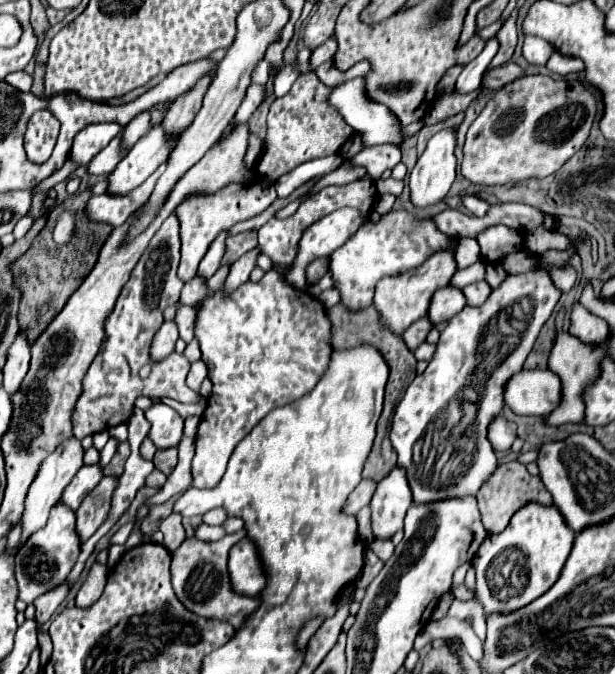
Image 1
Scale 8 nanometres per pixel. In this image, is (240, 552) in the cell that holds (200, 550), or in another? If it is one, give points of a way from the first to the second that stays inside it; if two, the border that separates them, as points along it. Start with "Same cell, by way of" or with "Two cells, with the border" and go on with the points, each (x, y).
Two cells, with the border (246, 538), (235, 543), (228, 554), (227, 567), (230, 575), (231, 589), (237, 595), (258, 596)

